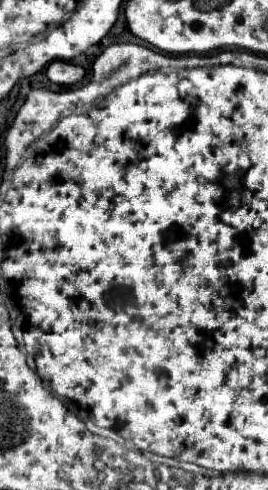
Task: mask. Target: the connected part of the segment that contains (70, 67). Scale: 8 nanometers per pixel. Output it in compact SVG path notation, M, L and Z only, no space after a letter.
M56 60L56 62L52 62L46 68L46 76L54 84L66 84L66 86L70 86L70 84L76 84L76 82L82 80L84 68L76 66L76 64L70 64L70 62Z

